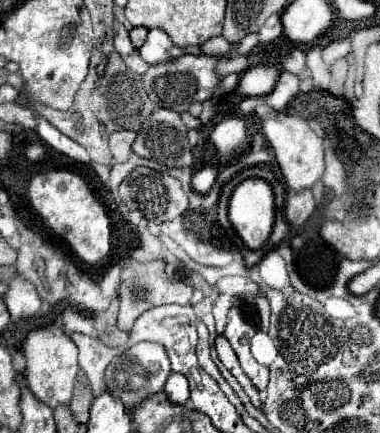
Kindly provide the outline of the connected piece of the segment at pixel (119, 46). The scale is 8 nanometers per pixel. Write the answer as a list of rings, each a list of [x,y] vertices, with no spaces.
[[[120,21],[114,23],[114,47],[116,47],[116,51],[118,51],[120,55],[128,55],[128,53],[136,51],[136,47],[132,47],[132,43],[130,43],[130,39],[128,39],[126,27],[124,27]]]

